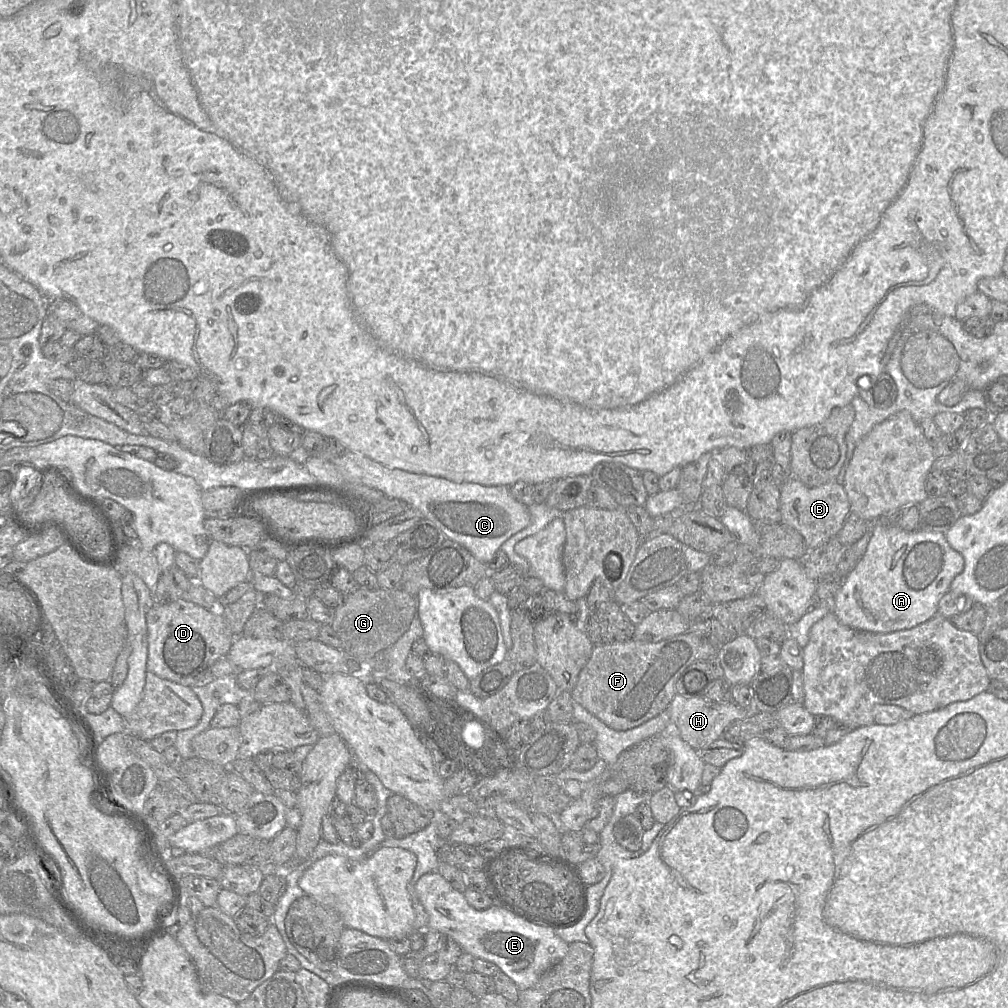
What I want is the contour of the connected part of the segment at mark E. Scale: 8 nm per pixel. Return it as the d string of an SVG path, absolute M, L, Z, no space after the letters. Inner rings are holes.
M437 871L422 875L415 892L428 914L428 927L450 936L464 952L494 963L513 980L519 991L532 987L568 953L569 944L556 933L556 927L541 926L515 916L493 903L486 910L469 905L462 892L454 889Z

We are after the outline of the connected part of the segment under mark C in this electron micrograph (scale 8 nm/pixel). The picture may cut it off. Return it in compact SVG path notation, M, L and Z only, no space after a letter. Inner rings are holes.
M352 451L329 461L345 481L373 488L387 498L398 499L418 510L423 519L433 522L449 540L460 544L482 563L489 563L506 540L530 524L528 507L512 496L508 486L457 483L441 477L388 468Z

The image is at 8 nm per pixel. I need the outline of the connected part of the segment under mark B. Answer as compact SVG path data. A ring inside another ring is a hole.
M792 476L780 486L780 512L782 522L797 530L808 550L813 550L837 536L851 512L851 506L843 485L838 482L809 487Z

